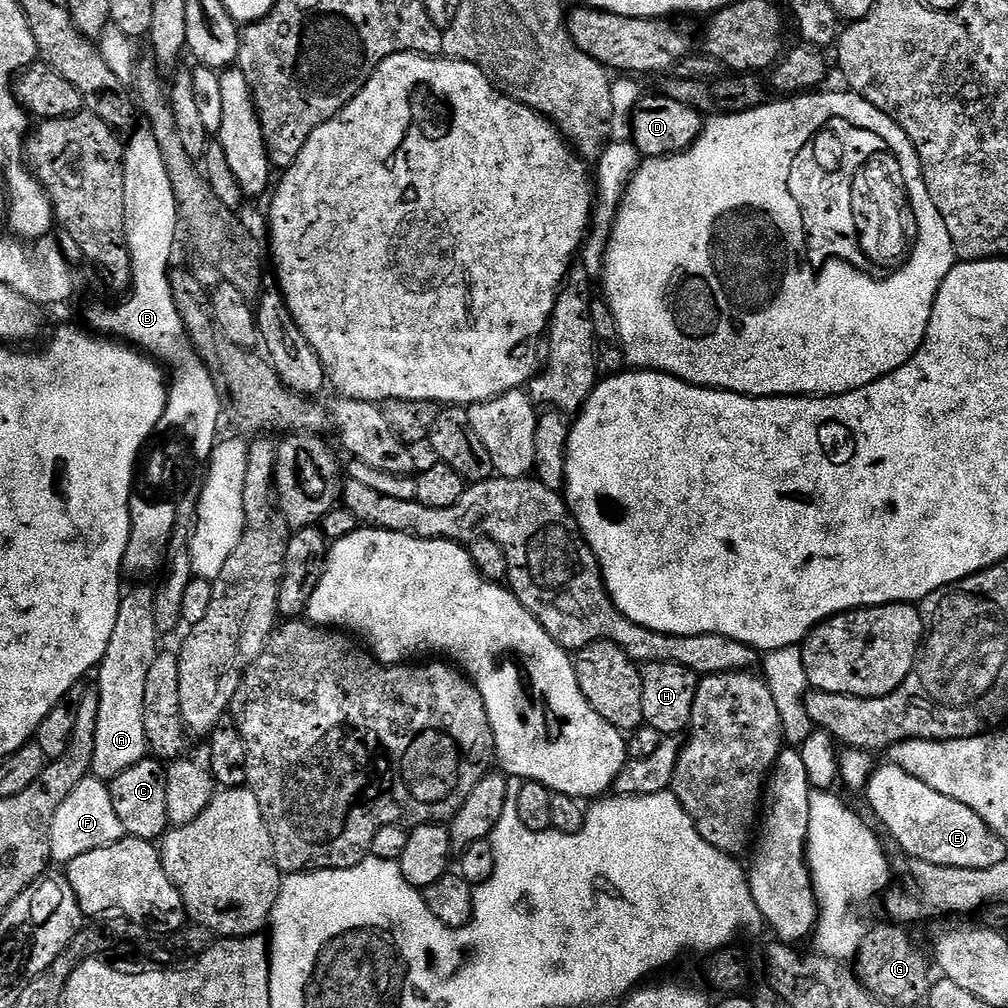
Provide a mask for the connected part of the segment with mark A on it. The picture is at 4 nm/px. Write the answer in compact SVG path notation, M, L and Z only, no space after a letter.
M148 584L131 588L134 589L121 597L114 633L96 670L99 717L91 773L105 782L110 782L148 754L144 718L146 679L160 652L160 635L154 617L155 589Z

